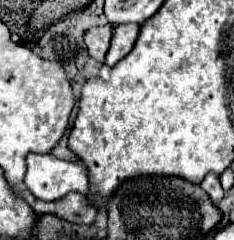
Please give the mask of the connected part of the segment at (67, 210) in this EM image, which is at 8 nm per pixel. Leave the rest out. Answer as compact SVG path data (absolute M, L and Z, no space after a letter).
M27 188L21 190L19 196L25 198L37 214L55 214L59 218L73 222L73 224L93 224L93 220L97 216L97 208L87 206L85 196L79 192L69 192L55 202L43 202L43 200L35 198Z

